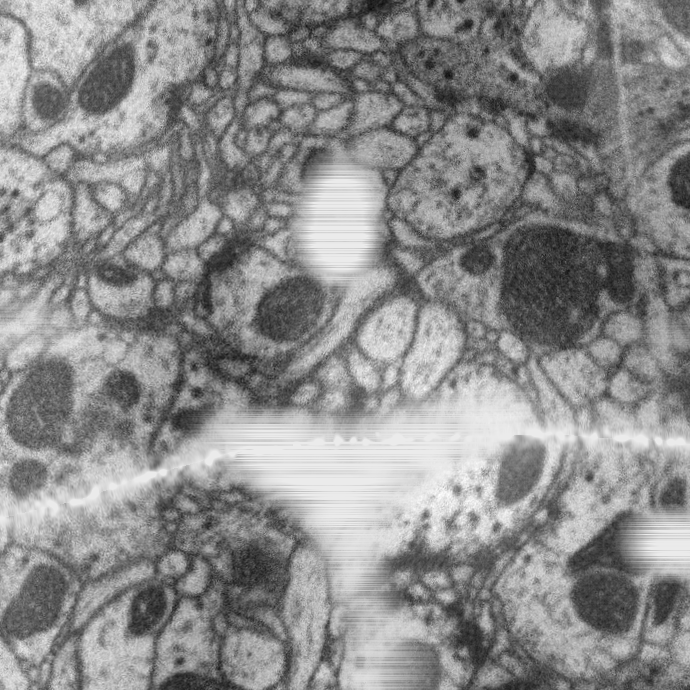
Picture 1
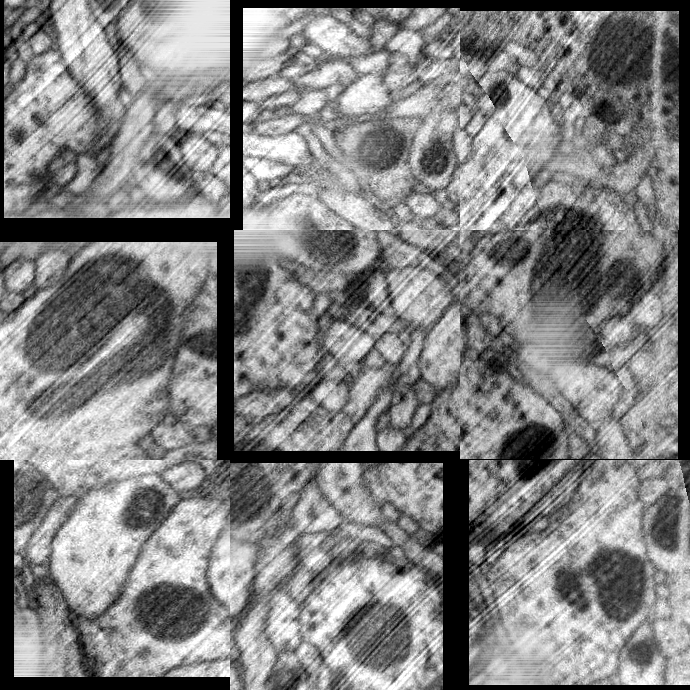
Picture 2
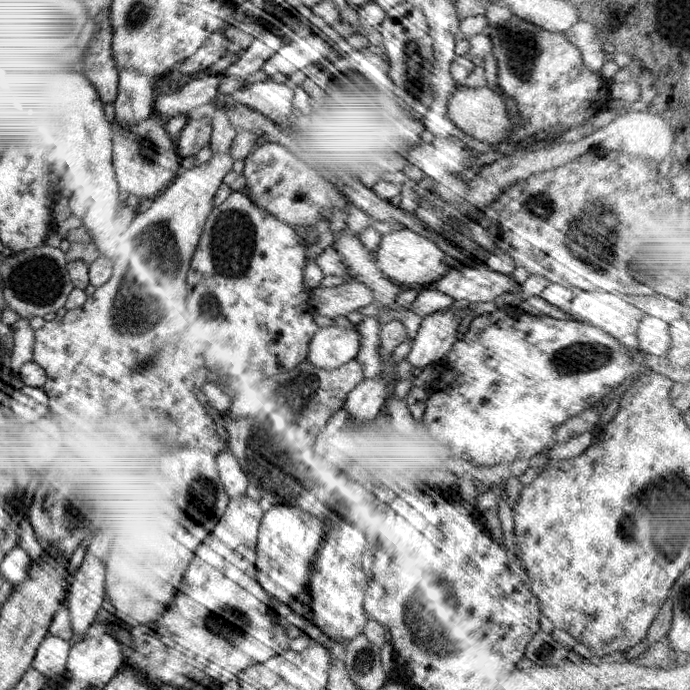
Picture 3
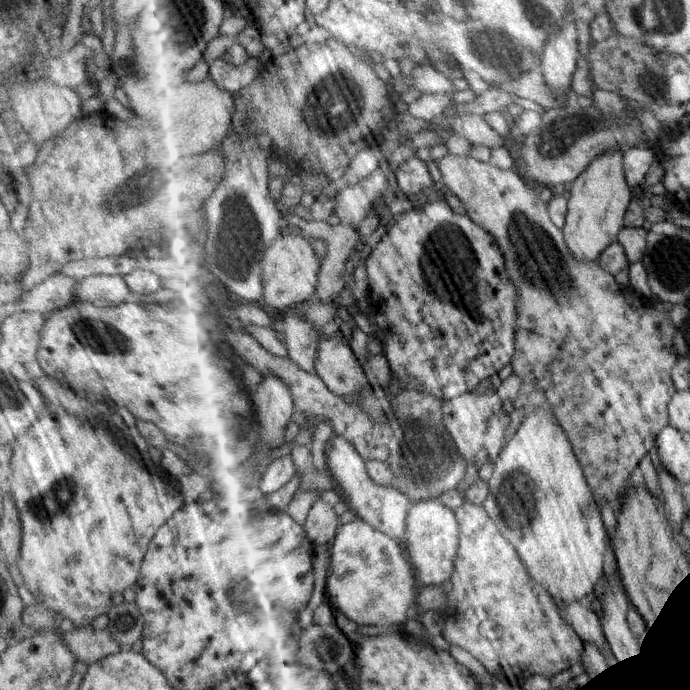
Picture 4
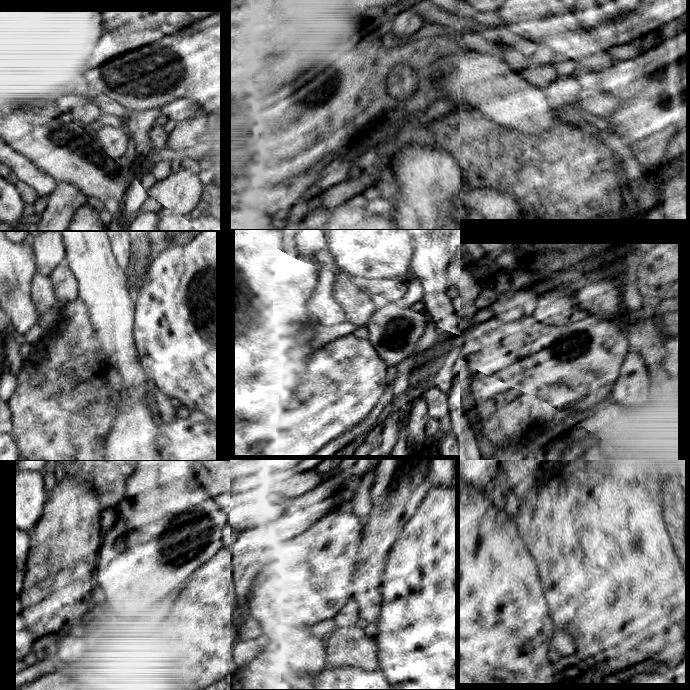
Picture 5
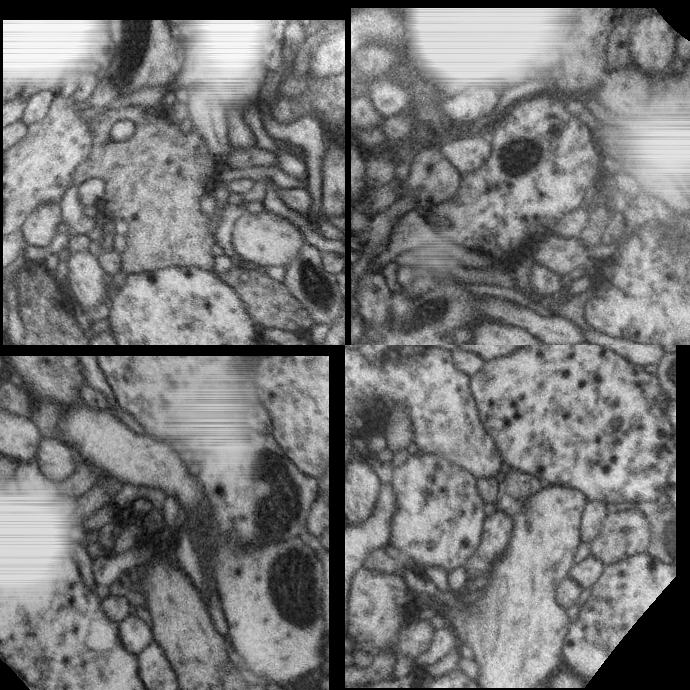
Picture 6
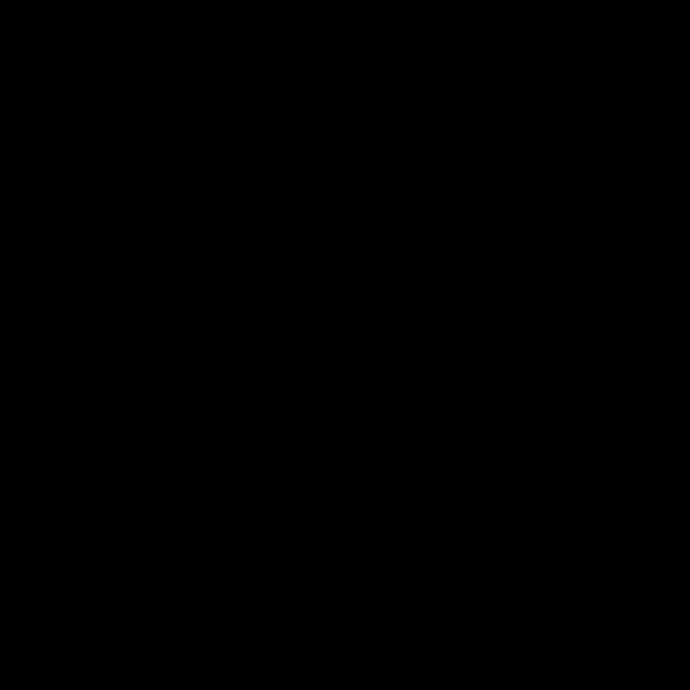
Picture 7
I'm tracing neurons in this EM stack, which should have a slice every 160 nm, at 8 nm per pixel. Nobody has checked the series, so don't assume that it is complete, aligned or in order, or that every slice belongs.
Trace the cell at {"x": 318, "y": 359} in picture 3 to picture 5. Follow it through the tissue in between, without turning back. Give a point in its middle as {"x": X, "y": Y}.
{"x": 395, "y": 328}

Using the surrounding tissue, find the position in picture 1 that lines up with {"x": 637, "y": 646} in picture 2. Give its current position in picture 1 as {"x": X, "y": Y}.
{"x": 659, "y": 623}

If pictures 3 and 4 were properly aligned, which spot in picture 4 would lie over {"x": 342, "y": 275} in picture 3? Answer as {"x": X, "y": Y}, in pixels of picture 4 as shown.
{"x": 342, "y": 298}

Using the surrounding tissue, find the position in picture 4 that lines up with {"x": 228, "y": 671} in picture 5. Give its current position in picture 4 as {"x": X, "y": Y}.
{"x": 469, "y": 655}

